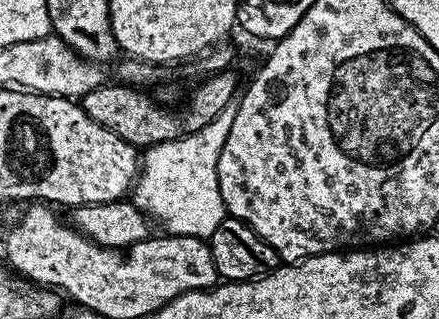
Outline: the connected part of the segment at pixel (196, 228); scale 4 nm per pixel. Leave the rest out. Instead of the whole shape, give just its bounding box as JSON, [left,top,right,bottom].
[133,102,238,238]

